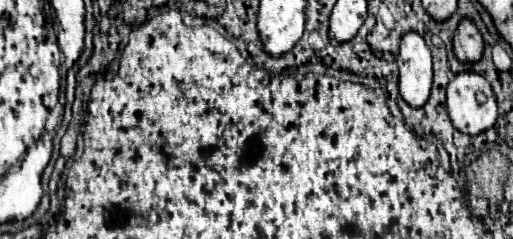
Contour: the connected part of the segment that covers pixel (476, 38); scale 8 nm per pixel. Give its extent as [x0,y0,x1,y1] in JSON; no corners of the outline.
[453,18,483,62]

